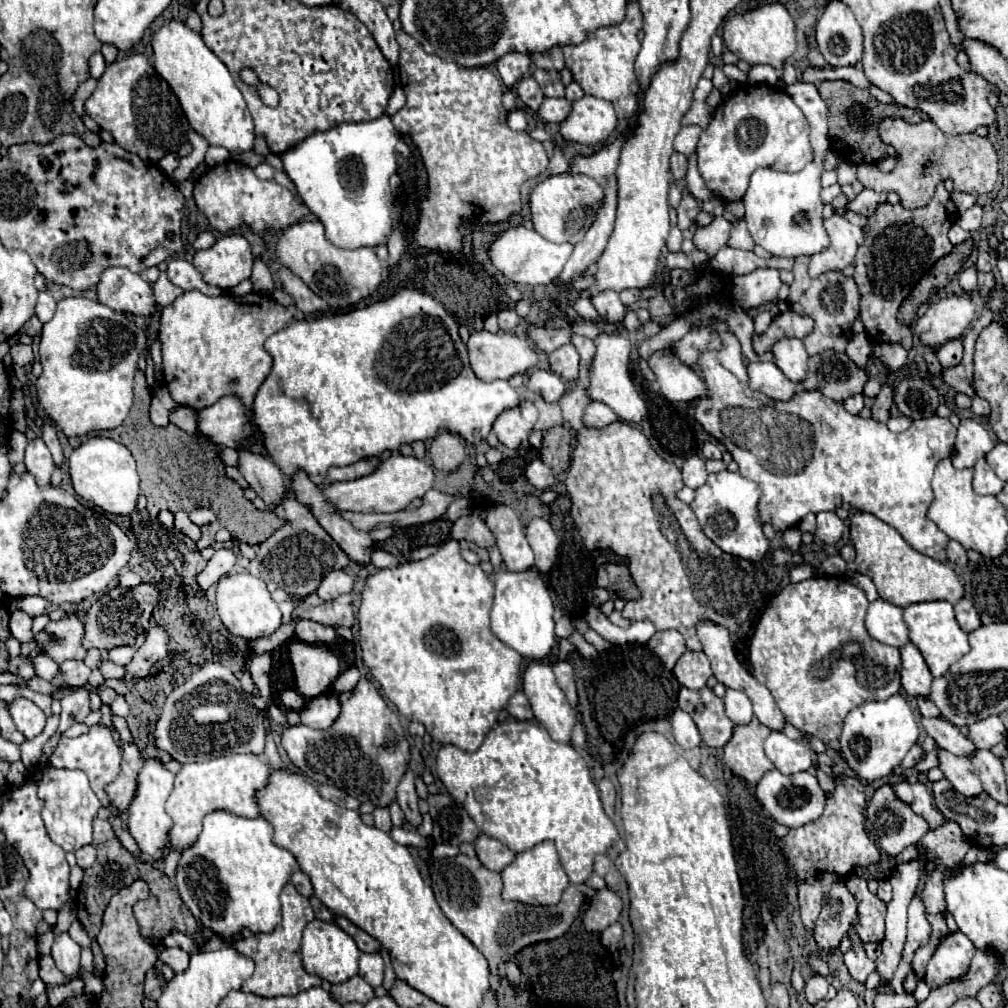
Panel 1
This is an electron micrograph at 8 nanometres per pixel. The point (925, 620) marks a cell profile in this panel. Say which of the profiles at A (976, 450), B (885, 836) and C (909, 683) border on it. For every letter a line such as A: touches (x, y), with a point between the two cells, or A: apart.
A: apart
B: apart
C: touches (922, 657)

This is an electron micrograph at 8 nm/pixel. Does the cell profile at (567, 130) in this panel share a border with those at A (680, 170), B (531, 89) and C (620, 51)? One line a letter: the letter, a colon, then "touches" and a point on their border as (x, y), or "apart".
A: apart
B: apart
C: touches (608, 101)

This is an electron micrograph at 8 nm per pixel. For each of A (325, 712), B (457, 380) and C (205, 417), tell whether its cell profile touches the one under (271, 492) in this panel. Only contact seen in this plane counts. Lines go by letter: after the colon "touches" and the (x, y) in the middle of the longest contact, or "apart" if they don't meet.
A: apart
B: touches (277, 466)
C: touches (256, 451)

